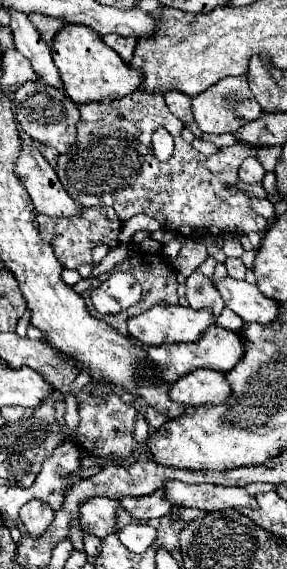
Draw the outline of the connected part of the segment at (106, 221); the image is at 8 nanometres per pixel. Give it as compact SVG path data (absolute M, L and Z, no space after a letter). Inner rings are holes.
M109 206L84 207L81 214L73 218L51 218L39 214L37 224L41 238L53 246L57 260L65 269L76 269L82 264L92 263L92 250L99 244L107 244L109 248L119 246L119 216Z

